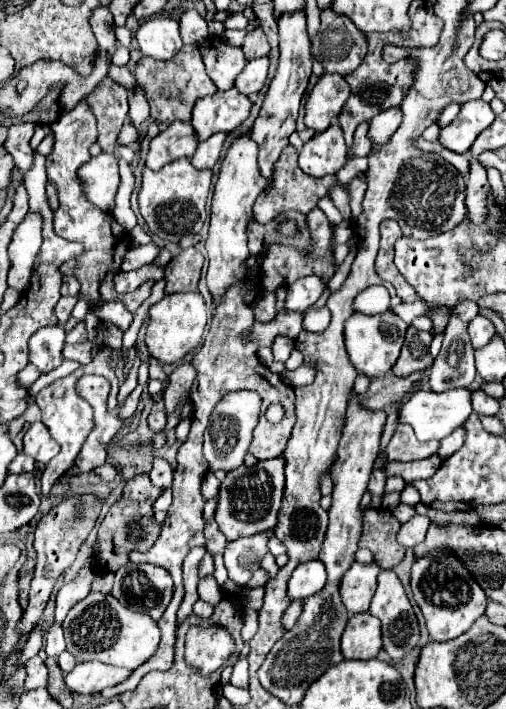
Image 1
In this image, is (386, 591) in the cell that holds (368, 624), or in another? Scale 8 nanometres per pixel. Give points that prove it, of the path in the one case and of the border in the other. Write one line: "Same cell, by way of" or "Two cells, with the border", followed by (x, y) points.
Two cells, with the border (369, 611), (371, 614), (373, 614), (373, 616), (376, 616), (380, 620), (382, 632), (382, 648)

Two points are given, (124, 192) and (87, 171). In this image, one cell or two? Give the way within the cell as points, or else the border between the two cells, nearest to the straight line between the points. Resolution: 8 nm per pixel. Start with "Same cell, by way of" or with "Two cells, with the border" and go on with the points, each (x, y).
Two cells, with the border (111, 213), (115, 208), (115, 197), (121, 182), (119, 174), (119, 160), (116, 155), (117, 153)

